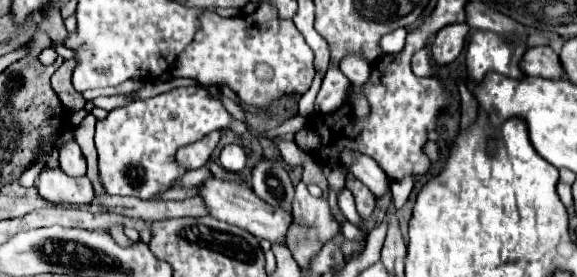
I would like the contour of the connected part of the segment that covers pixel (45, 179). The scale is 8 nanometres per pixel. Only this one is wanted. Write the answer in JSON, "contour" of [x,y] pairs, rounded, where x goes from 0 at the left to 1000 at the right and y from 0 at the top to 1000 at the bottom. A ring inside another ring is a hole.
{"contour":[[[83,606],[69,628],[66,693],[90,736],[156,736],[163,722],[163,686],[149,635],[121,643],[104,606]]]}

